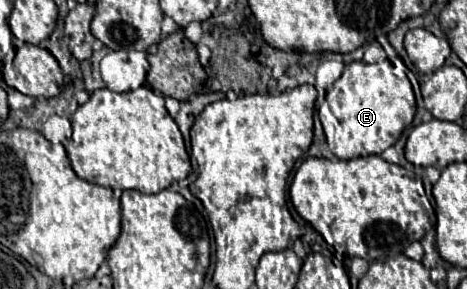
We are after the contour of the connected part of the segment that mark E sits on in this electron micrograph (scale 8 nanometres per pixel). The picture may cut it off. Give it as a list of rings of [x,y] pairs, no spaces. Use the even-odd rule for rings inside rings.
[[[386,55],[386,59],[378,63],[364,63],[361,59],[346,65],[342,77],[327,92],[325,102],[317,110],[330,151],[338,159],[380,155],[384,149],[394,145],[406,127],[412,124],[417,110],[416,99],[422,97],[418,91],[421,92],[418,80],[398,56],[395,61]]]

